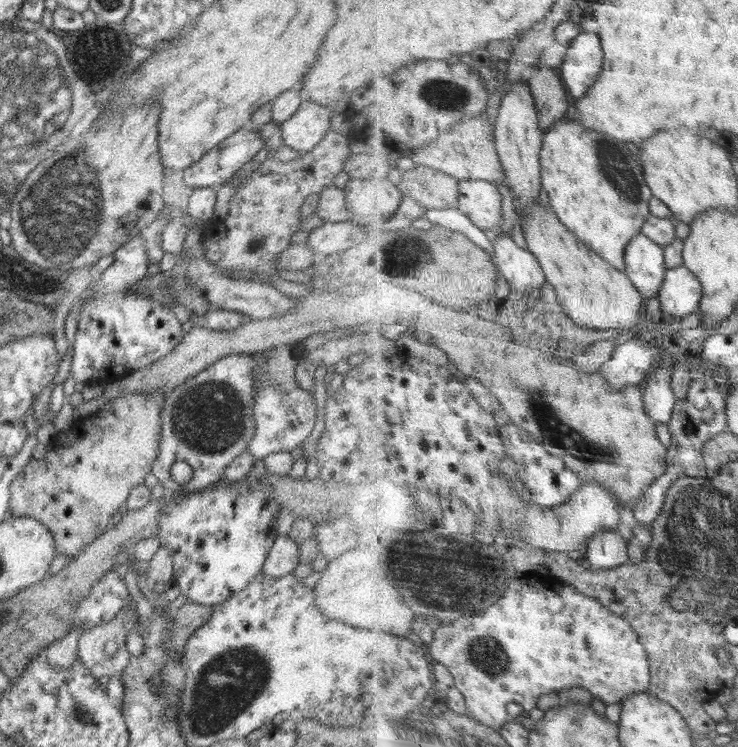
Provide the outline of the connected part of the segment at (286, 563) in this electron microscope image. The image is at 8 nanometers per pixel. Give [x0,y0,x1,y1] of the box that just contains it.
[262,535,300,578]

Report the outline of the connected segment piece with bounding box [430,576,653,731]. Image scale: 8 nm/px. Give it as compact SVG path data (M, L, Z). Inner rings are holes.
M514 576L506 598L502 598L500 604L494 604L494 608L490 607L488 612L475 613L468 620L442 623L430 646L433 658L448 666L455 676L456 686L465 697L468 714L497 731L508 723L522 724L528 720L539 708L540 698L546 694L584 686L604 704L618 704L634 693L648 691L653 679L649 652L625 617L570 585L556 592L544 582L521 576ZM512 702L523 706L520 716L513 717L508 712L508 704Z

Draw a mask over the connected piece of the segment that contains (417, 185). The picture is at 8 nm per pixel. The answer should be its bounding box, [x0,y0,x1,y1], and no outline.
[397,165,461,209]

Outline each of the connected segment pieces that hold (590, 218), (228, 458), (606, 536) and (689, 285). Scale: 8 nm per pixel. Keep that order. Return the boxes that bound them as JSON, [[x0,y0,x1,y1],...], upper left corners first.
[[542,117,655,273],[151,354,258,493],[585,530,631,571],[657,265,704,322]]

